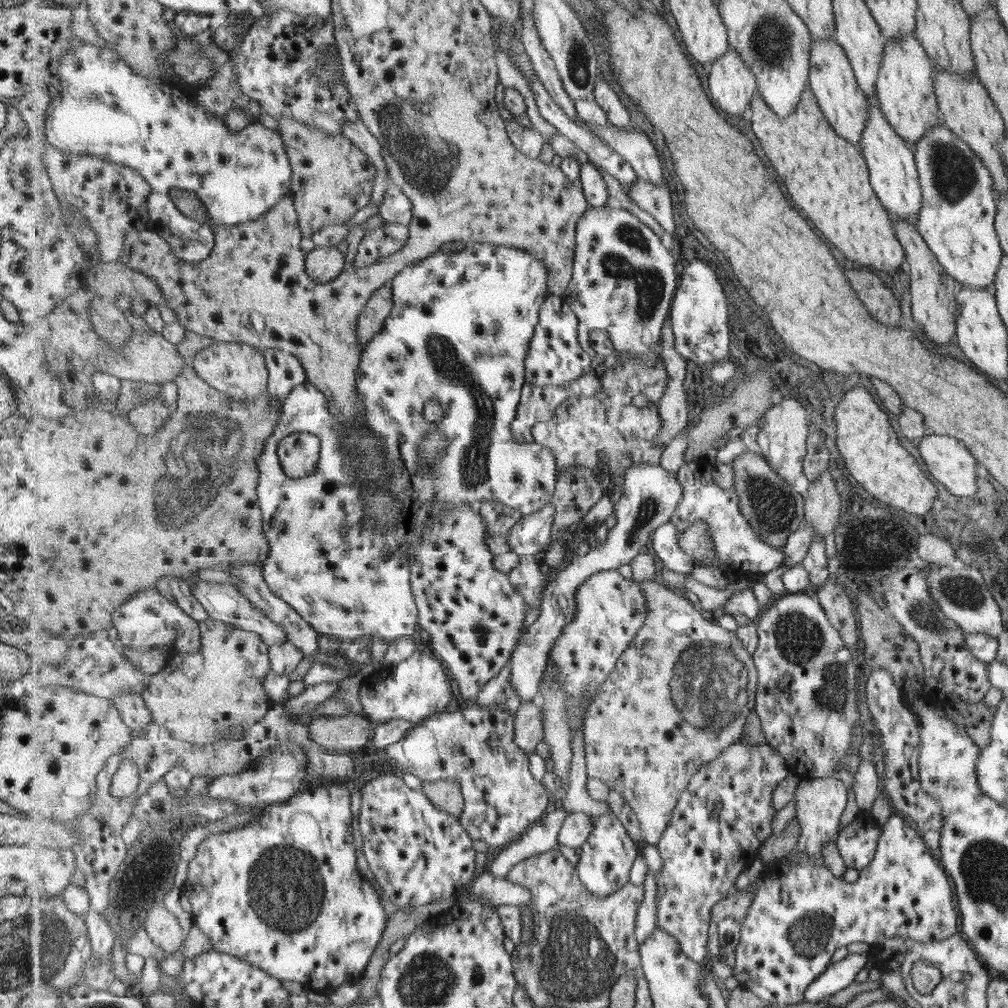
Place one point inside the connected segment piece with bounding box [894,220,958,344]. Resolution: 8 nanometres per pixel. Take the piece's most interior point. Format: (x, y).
(933, 304)

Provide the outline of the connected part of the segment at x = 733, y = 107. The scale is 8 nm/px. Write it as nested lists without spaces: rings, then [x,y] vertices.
[[[731,49],[709,65],[708,87],[711,98],[723,112],[744,116],[751,106],[758,83],[745,60]]]

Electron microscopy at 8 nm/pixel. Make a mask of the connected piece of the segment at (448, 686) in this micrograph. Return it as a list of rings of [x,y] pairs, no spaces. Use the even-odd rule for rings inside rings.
[[[422,648],[401,664],[367,674],[358,695],[363,712],[375,725],[391,720],[395,722],[409,720],[418,725],[427,716],[441,713],[450,706],[453,700],[453,678],[450,678],[449,674],[447,678],[443,663],[438,656]]]

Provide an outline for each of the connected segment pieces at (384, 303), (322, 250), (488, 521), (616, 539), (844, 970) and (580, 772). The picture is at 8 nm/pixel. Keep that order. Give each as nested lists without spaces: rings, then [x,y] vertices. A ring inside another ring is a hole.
[[[391,284],[371,296],[368,305],[359,317],[359,327],[357,327],[357,338],[363,349],[375,338],[375,334],[383,330],[393,307],[394,293]]]
[[[316,246],[306,255],[306,271],[317,283],[335,280],[346,267],[345,253],[335,246]]]
[[[485,502],[479,509],[479,515],[486,525],[489,536],[509,537],[515,524],[521,520],[519,511],[512,510],[500,503]]]
[[[641,463],[627,468],[627,471],[625,471],[625,482],[621,488],[622,498],[614,508],[617,522],[611,528],[608,540],[603,544],[597,544],[585,556],[575,556],[571,565],[565,571],[561,572],[553,583],[547,585],[544,590],[543,606],[540,615],[533,624],[528,626],[521,643],[519,643],[517,650],[513,654],[513,659],[511,660],[511,672],[513,672],[513,675],[511,675],[511,684],[513,684],[515,692],[519,694],[519,698],[523,700],[523,703],[540,702],[539,686],[549,663],[550,651],[554,648],[555,642],[562,636],[565,625],[571,623],[575,619],[575,613],[577,613],[577,598],[575,598],[577,589],[596,573],[612,569],[616,570],[623,565],[631,566],[634,558],[649,548],[650,540],[655,530],[658,530],[663,524],[671,521],[671,517],[674,516],[682,500],[682,484],[678,478],[678,474],[669,472],[660,464]]]
[[[849,953],[841,962],[831,963],[828,970],[807,990],[806,1001],[823,1004],[833,994],[851,986],[857,974],[867,968],[868,962],[869,954]]]
[[[577,728],[575,732],[572,732],[572,749],[574,752],[573,762],[571,763],[571,775],[568,779],[567,797],[563,799],[561,805],[564,809],[570,813],[585,812],[585,814],[591,815],[607,815],[611,813],[609,804],[604,800],[595,800],[591,797],[591,793],[588,790],[589,773],[586,765],[586,748],[585,748],[585,728]]]

